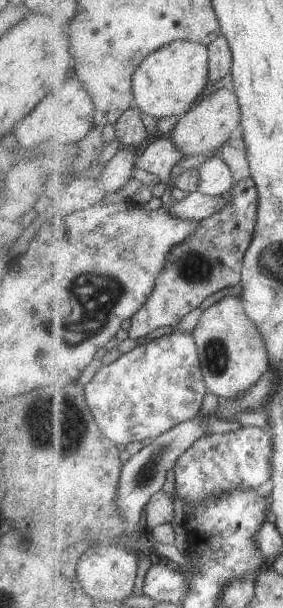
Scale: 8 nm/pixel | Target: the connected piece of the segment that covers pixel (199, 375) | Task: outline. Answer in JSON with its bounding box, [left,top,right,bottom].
[85,332,207,444]

